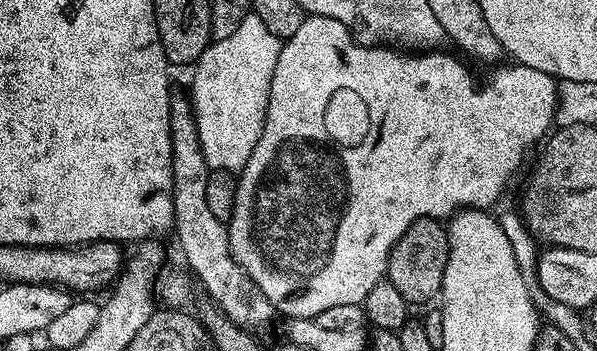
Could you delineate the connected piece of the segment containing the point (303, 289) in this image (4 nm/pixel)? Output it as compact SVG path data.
M308 16L305 17L302 28L298 28L298 32L294 32L294 36L290 36L281 45L280 55L278 56L278 64L274 68L274 76L270 84L270 96L268 97L268 107L266 108L266 120L262 128L262 136L258 136L258 144L254 144L254 152L250 152L250 160L246 160L244 169L239 171L236 179L236 195L234 196L234 208L230 220L226 223L228 228L228 239L230 240L230 252L234 256L234 260L243 270L250 276L250 280L254 280L254 284L258 284L258 288L262 288L262 296L266 296L266 300L270 300L270 304L275 308L277 315L289 318L314 318L319 314L326 312L326 308L338 308L338 304L354 304L361 305L366 296L366 292L370 292L370 288L374 288L374 284L385 281L387 272L388 257L399 238L406 232L408 228L420 217L432 217L439 220L451 219L452 215L458 210L488 210L499 200L504 194L504 189L508 186L508 181L516 174L516 169L524 162L524 157L528 154L528 149L539 143L553 129L556 120L556 84L557 79L546 72L538 72L538 68L530 68L519 64L500 64L495 67L496 70L484 83L479 86L476 83L474 75L468 71L469 63L467 61L459 62L455 58L457 55L440 54L444 52L400 52L404 54L395 54L394 51L388 50L384 44L361 44L354 37L351 30L347 26L342 25L338 20L330 20L326 16Z

